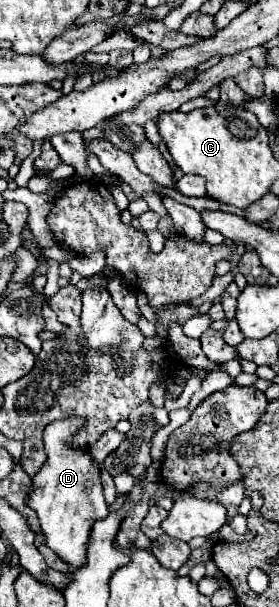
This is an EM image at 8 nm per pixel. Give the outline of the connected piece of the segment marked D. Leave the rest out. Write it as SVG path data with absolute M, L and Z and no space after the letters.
M63 419L53 421L45 427L45 451L47 463L33 477L33 489L29 493L27 505L37 511L41 531L47 539L47 545L59 555L63 563L69 565L71 571L83 567L87 563L87 543L91 537L93 523L107 517L107 503L101 491L99 467L93 463L87 451L73 451L67 445L67 439L81 429L83 419Z

